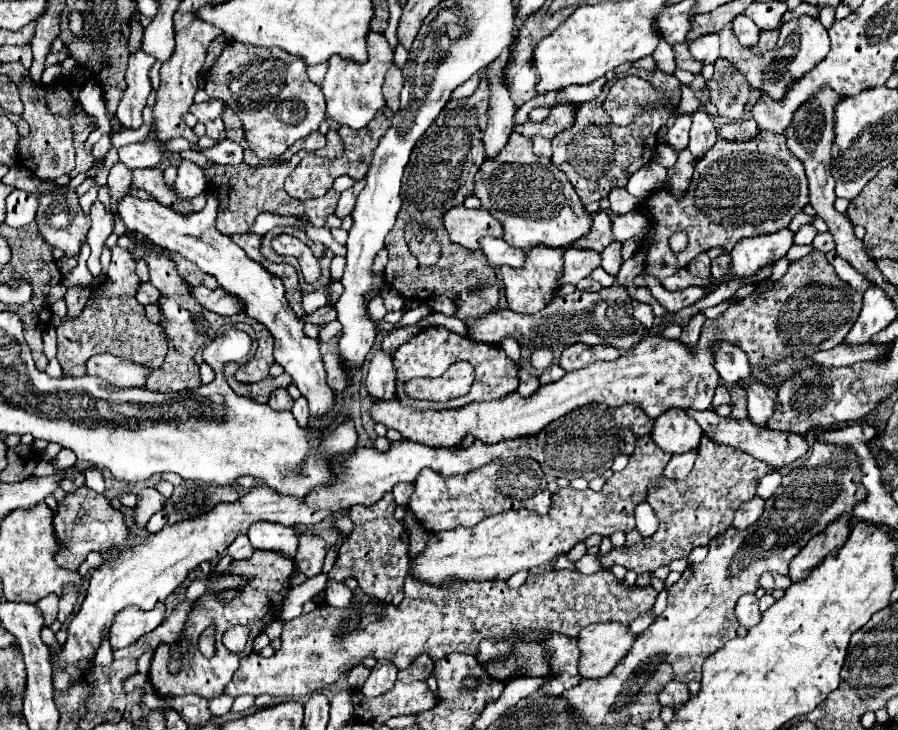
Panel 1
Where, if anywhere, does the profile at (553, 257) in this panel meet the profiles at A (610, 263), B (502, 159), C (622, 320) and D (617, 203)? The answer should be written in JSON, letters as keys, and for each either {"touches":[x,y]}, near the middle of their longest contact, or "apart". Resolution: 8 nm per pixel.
{"A":"apart","B":{"touches":[544,246]},"C":{"touches":[531,312]},"D":"apart"}

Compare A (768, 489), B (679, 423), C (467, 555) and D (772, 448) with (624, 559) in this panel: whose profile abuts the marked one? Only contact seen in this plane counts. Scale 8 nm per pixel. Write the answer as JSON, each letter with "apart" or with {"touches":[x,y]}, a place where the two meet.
{"A":{"touches":[760,479]},"B":{"touches":[699,442]},"C":{"touches":[650,484]},"D":{"touches":[740,450]}}

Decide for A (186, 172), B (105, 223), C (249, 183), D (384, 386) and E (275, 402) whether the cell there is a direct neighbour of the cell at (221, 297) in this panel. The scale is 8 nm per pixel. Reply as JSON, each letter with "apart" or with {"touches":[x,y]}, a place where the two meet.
{"A":"apart","B":"apart","C":"apart","D":"apart","E":"apart"}

